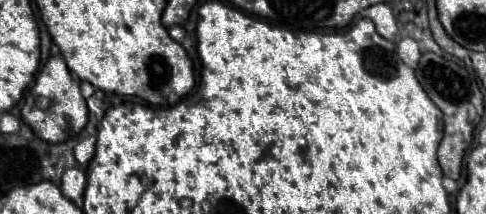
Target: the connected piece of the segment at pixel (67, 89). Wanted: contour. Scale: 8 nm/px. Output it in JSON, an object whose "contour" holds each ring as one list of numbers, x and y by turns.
{"contour":[[51,56,43,70,39,72,29,96,25,98,25,104,21,108,23,120,43,138,45,142,65,142,73,136,77,136,89,118,87,102,81,96,79,82,71,76,65,60,61,56]]}

